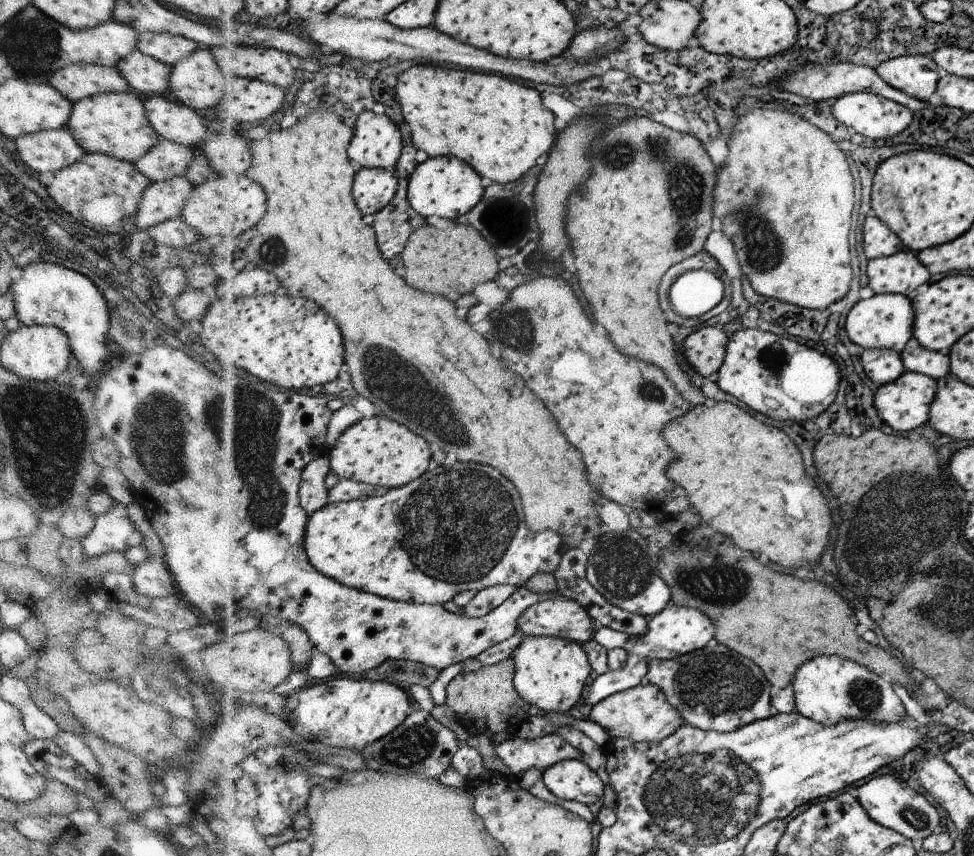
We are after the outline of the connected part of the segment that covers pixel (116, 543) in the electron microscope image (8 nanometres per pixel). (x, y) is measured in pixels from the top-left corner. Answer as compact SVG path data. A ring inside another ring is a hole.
M114 501L104 514L96 516L92 532L81 540L85 559L90 561L112 551L126 552L143 544L144 535L128 519L126 507Z

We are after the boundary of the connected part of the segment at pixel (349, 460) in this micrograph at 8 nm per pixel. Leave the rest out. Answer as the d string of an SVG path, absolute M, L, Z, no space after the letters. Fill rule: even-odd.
M390 416L362 419L340 437L330 455L333 472L341 479L370 483L382 491L406 486L423 477L435 465L428 440L411 427L391 420Z

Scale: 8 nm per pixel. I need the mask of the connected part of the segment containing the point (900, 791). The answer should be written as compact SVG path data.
M881 775L864 782L862 786L855 789L859 802L872 819L882 826L895 830L911 840L920 840L930 837L938 830L940 816L922 794L908 787L905 781L893 775Z

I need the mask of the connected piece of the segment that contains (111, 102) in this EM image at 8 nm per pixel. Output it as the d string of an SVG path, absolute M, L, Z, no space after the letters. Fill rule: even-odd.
M98 93L76 101L66 129L86 153L104 153L133 163L160 140L148 120L144 101L131 93Z

